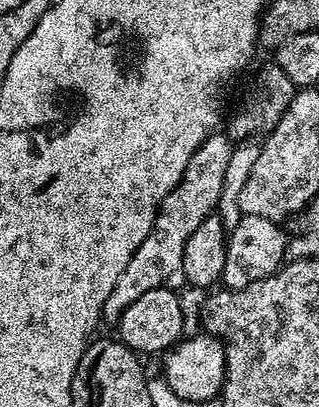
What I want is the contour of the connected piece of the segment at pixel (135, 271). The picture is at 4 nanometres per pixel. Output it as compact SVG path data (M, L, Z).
M211 133L203 141L200 149L192 155L192 161L188 161L188 169L184 169L181 181L164 197L164 201L158 206L158 216L154 227L148 237L132 253L132 261L128 261L128 269L120 273L120 281L116 281L116 289L108 293L108 301L104 301L102 319L110 322L110 325L117 324L119 317L140 297L148 293L148 289L157 287L168 287L178 289L186 283L184 277L184 245L192 232L200 226L217 208L220 201L220 189L224 189L224 173L228 166L228 157L232 157L234 147L229 134Z

